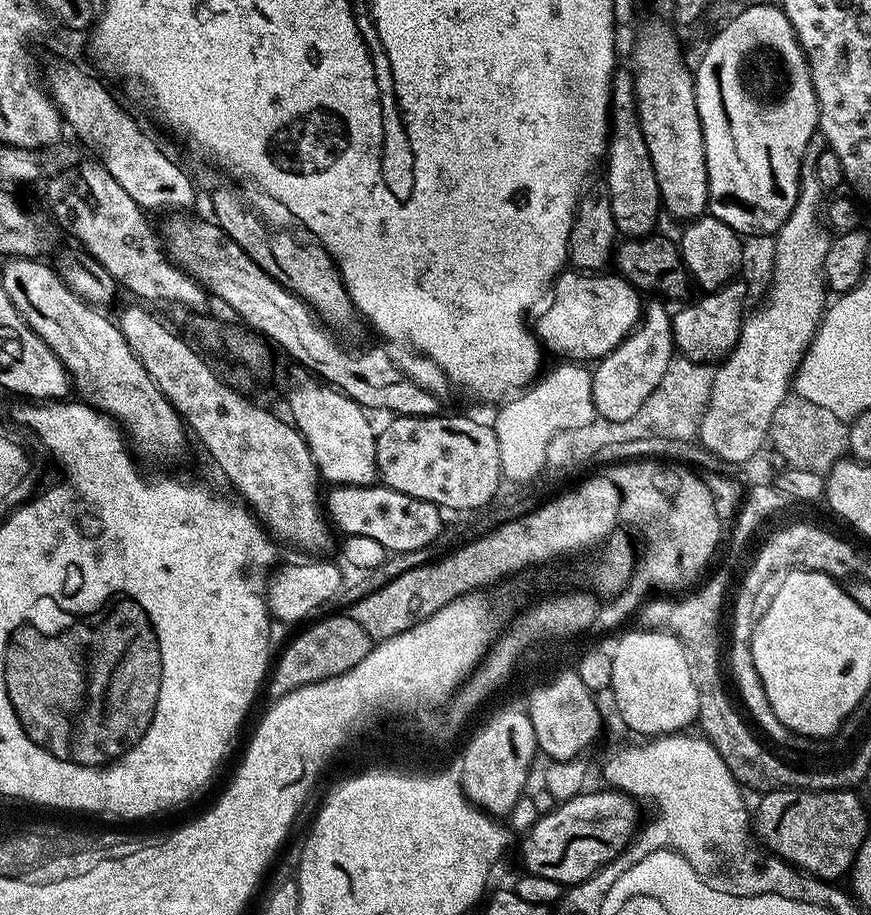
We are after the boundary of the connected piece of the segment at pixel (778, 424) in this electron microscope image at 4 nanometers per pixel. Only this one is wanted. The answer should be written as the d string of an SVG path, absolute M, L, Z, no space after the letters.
M788 400L775 411L768 440L785 467L826 474L847 451L848 427L845 421L822 407Z

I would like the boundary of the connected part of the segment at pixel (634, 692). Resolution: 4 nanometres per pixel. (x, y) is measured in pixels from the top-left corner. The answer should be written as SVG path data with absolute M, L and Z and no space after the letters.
M635 630L636 632L621 631L620 637L616 640L616 645L610 651L610 659L612 661L612 686L610 696L616 699L616 708L620 711L620 716L624 719L624 724L632 732L637 732L637 737L651 738L653 736L670 736L673 734L683 733L685 730L697 723L700 711L698 710L698 690L694 686L694 678L690 678L690 670L688 669L688 659L684 653L684 648L680 644L680 640L676 636L671 636L669 632L661 632L659 630Z

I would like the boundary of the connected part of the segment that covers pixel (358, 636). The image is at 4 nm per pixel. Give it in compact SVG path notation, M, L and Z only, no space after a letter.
M351 615L332 616L311 624L285 648L278 665L273 665L266 684L266 690L268 688L273 699L280 699L302 685L310 685L345 673L357 665L373 647L372 638L358 622L354 622Z

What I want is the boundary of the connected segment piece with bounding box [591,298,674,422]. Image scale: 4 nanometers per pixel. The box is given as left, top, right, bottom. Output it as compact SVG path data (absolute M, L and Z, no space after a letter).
M659 299L649 300L652 301L643 305L640 323L633 332L591 369L593 405L596 407L597 417L601 420L625 422L638 410L642 410L647 398L662 382L662 374L674 357L669 309L664 309L665 305Z

